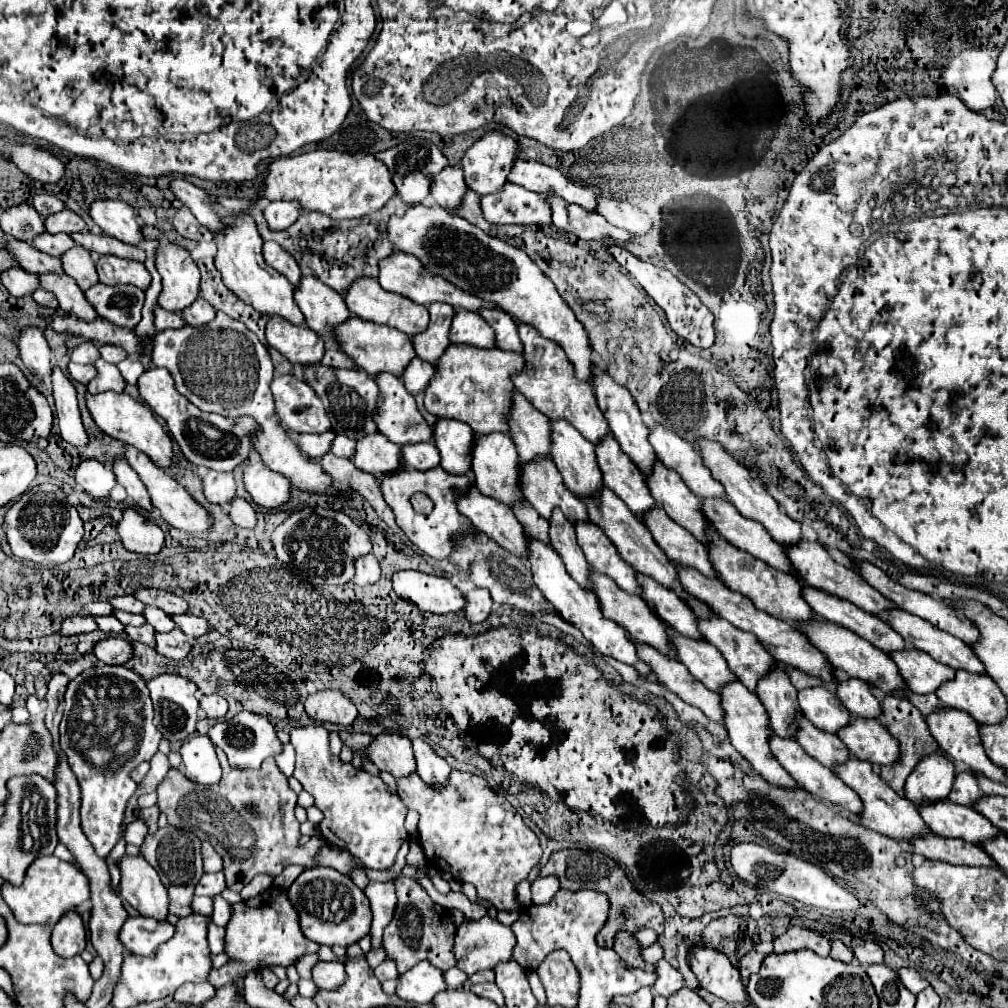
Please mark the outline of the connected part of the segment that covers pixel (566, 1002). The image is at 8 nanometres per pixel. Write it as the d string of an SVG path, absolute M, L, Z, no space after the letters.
M551 951L541 967L537 967L537 975L547 993L547 1005L561 1007L577 1007L575 999L579 995L579 971L573 967L573 961L565 951Z

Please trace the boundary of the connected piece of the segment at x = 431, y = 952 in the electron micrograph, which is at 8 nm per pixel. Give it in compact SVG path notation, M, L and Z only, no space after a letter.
M399 877L395 881L395 887L397 887L399 903L397 903L393 921L385 927L383 945L387 949L387 955L395 959L397 971L403 975L405 971L409 971L413 965L417 965L423 959L431 961L441 971L455 967L453 939L455 939L457 927L451 921L451 911L435 905L431 897L427 895L427 891L409 877Z

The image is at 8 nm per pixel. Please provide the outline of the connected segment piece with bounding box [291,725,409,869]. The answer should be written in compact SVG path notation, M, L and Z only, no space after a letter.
M323 725L291 729L291 745L297 751L293 777L313 795L315 805L325 815L319 823L323 839L333 847L349 851L367 869L391 867L399 847L409 837L403 825L407 807L401 799L391 797L379 777L363 769L355 769L353 765L345 765L339 757L333 757L327 749L327 729Z

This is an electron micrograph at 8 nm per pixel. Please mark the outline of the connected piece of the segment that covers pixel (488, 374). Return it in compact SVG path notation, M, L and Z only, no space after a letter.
M453 345L441 355L437 373L425 389L425 409L439 419L457 419L467 423L477 437L501 431L509 433L507 421L513 401L511 377L523 367L523 355L501 349L477 349L471 345Z

